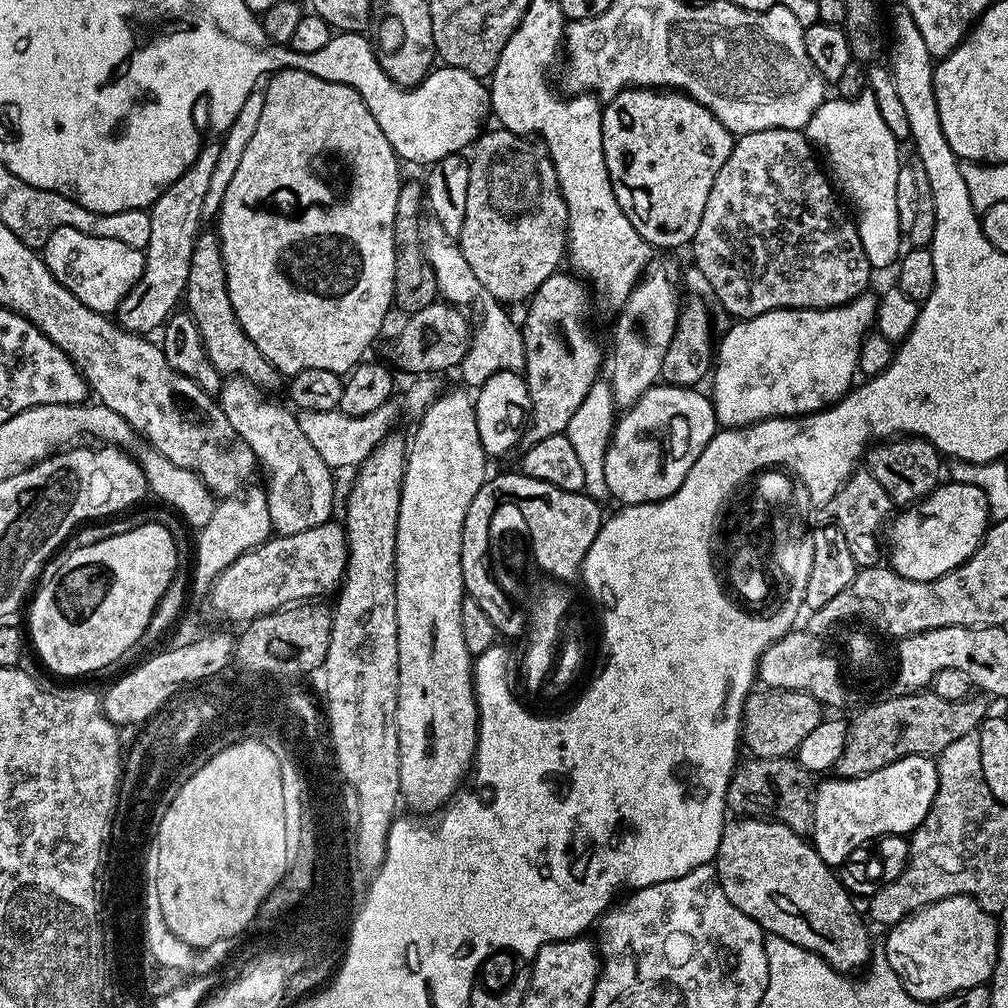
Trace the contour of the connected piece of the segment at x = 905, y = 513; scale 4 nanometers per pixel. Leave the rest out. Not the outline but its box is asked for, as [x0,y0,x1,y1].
[891,482,990,580]

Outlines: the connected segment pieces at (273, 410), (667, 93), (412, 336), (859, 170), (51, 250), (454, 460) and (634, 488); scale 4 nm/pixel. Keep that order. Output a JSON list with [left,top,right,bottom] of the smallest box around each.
[[218,378,334,536],[602,88,733,249],[392,302,472,374],[806,90,902,270],[42,226,144,314],[396,391,486,814],[606,386,718,505]]

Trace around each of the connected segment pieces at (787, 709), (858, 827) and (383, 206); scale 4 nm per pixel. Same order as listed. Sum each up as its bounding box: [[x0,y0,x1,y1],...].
[[740,690,822,757],[810,756,938,866],[218,68,402,378]]

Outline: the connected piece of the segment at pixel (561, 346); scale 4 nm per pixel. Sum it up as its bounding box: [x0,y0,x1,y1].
[522,270,602,445]

